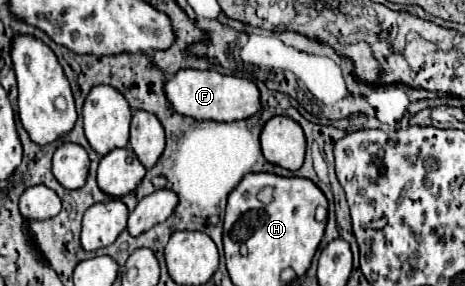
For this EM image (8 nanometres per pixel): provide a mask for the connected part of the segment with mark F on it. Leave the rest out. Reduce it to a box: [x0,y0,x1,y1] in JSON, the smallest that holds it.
[165,69,259,121]

